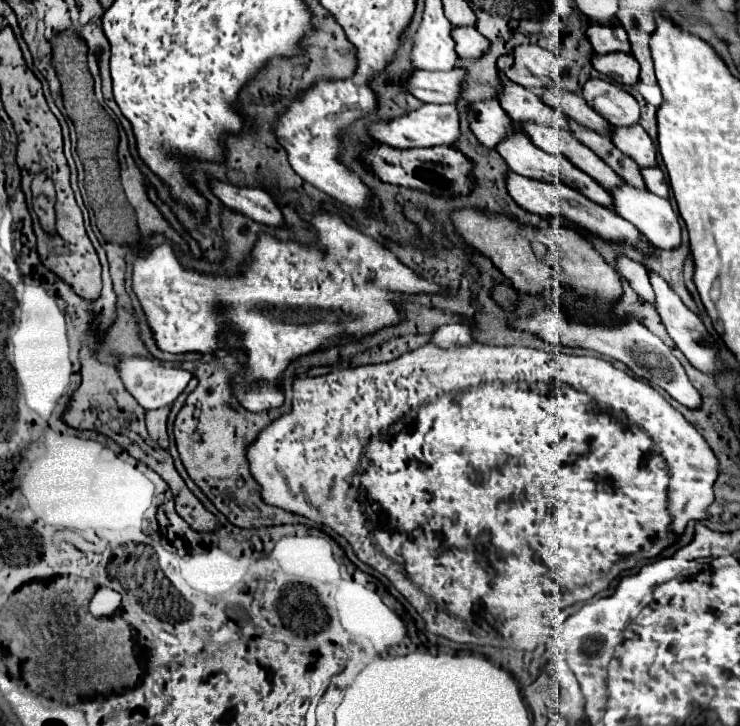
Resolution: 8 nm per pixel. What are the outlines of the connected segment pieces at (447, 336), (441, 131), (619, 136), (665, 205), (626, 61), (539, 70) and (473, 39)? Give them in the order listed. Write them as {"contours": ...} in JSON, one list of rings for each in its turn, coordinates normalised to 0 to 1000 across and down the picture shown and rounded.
{"contours":[[[[605,446],[605,449],[597,449],[586,463],[584,463],[584,471],[589,471],[592,477],[616,477],[616,474],[638,474],[638,460],[635,460],[635,452],[632,449],[622,449],[622,446]]],[[[570,143],[565,152],[557,152],[546,160],[530,165],[511,165],[497,171],[497,185],[530,204],[578,204],[578,201],[611,201],[619,187],[619,152],[614,143]]],[[[865,171],[827,174],[827,179],[832,179],[832,185],[827,185],[824,190],[830,201],[838,204],[843,212],[849,212],[865,231],[886,229],[886,201]]],[[[841,251],[838,256],[827,259],[824,270],[827,270],[827,281],[830,281],[832,295],[841,298],[843,303],[854,306],[878,336],[884,336],[889,342],[900,342],[900,344],[911,344],[919,339],[922,314],[916,306],[916,295],[908,289],[905,278],[900,273],[878,264],[876,259],[870,259],[870,262],[857,259],[849,251]]],[[[824,72],[824,74],[800,74],[800,91],[838,116],[859,116],[865,102],[865,88],[854,74]]],[[[708,61],[692,69],[692,91],[684,94],[684,105],[711,121],[735,121],[751,116],[754,105],[765,96],[765,85],[724,63],[724,61]]],[[[611,36],[614,69],[622,80],[649,80],[659,69],[659,55],[638,36]]]]}

